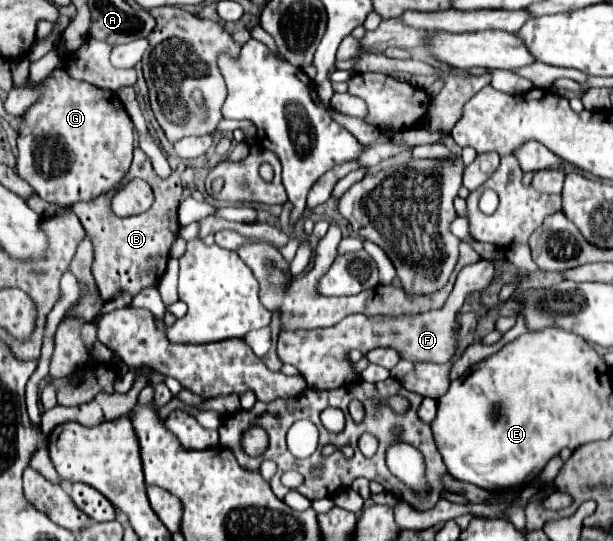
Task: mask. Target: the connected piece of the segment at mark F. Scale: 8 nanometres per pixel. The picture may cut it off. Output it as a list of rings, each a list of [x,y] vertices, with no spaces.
[[[481,259],[473,265],[467,265],[465,269],[461,269],[461,273],[455,281],[455,289],[449,295],[443,309],[423,313],[421,317],[397,317],[397,319],[375,317],[375,319],[367,319],[363,315],[349,315],[343,321],[339,321],[337,325],[327,327],[327,329],[313,329],[313,331],[283,329],[279,333],[279,341],[277,341],[277,355],[283,363],[295,365],[301,371],[307,385],[313,387],[313,389],[337,389],[337,387],[343,387],[351,381],[353,367],[347,361],[347,353],[351,349],[371,351],[375,347],[393,347],[407,361],[447,363],[455,357],[455,351],[457,351],[457,345],[459,345],[457,313],[461,311],[465,297],[473,291],[481,291],[483,287],[487,287],[493,279],[493,273],[495,273],[493,261]]]

